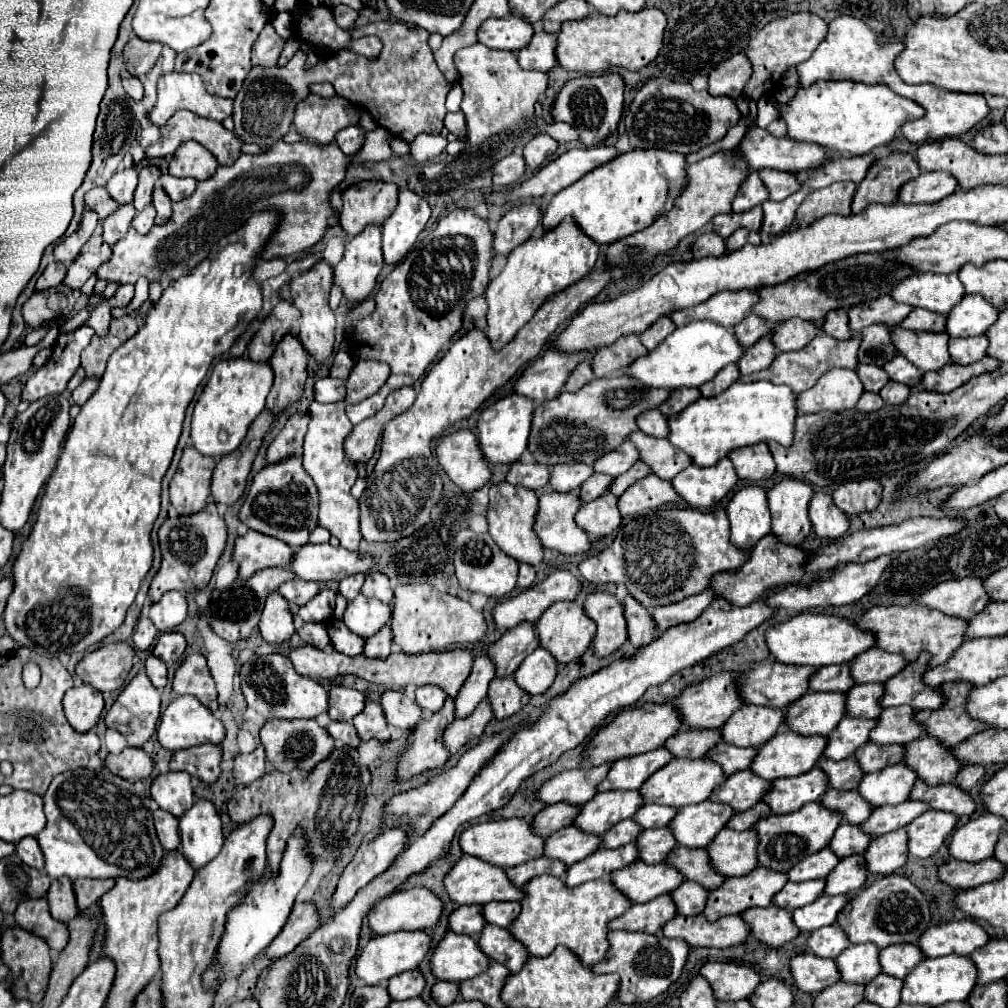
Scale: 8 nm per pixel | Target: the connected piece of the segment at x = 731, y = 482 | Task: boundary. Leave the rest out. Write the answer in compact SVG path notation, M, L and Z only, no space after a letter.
M723 458L711 468L691 464L683 472L679 472L671 480L671 484L677 494L687 500L689 506L697 510L709 510L735 488L737 480L739 478L731 460Z

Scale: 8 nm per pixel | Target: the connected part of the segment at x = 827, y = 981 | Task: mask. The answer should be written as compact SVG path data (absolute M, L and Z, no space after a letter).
M797 954L791 960L791 972L797 988L809 994L819 994L827 986L841 980L835 960L819 958L815 954Z

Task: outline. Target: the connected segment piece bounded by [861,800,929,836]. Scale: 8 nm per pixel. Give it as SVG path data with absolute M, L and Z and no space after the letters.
M907 800L903 804L895 804L895 806L887 806L887 808L875 808L871 818L867 822L863 822L861 828L867 834L881 836L881 834L907 826L909 822L913 822L917 816L925 814L927 810L929 810L927 802L921 802L921 800Z

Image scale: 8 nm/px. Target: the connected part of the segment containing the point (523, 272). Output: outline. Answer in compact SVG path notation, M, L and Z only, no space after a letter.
M565 218L557 228L545 232L541 238L529 238L507 256L501 274L487 286L487 338L493 350L501 350L523 328L537 308L553 294L569 288L585 278L599 258L599 246L587 238L575 220Z

